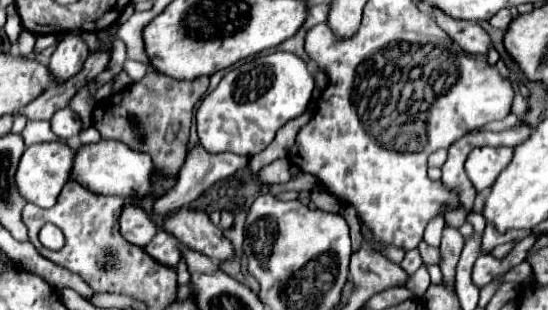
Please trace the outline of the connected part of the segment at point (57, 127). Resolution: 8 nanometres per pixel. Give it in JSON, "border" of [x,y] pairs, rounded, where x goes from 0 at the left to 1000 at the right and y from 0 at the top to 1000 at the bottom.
{"border":[[[113,352],[99,365],[99,377],[91,384],[91,410],[95,410],[95,429],[106,435],[109,448],[128,448],[146,429],[150,403],[146,403],[146,384],[139,384],[139,371],[128,352]]]}

